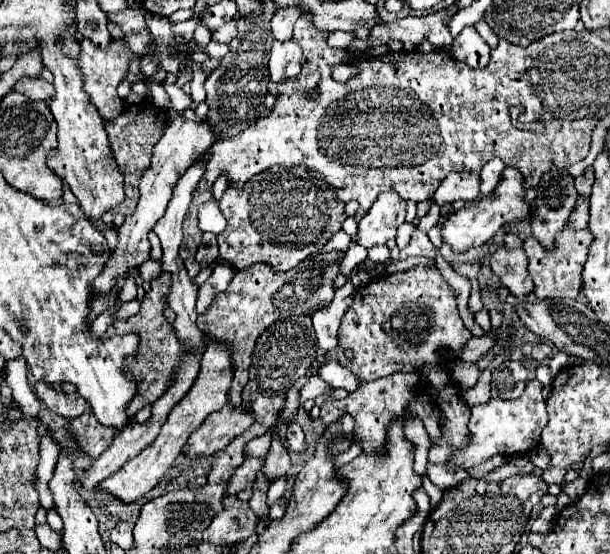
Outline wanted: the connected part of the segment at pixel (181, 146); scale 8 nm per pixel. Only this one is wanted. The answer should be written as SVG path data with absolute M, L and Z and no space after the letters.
M184 110L176 120L172 120L166 126L164 136L160 138L160 142L154 146L154 156L152 156L152 164L150 168L142 174L140 178L140 202L136 206L136 212L128 218L124 218L122 226L118 228L118 246L110 252L108 264L104 264L104 272L100 272L100 276L92 282L92 294L108 294L112 290L112 286L134 266L142 266L148 258L150 258L150 240L148 240L148 232L156 226L156 222L160 220L160 216L164 216L168 200L172 198L172 184L176 184L176 176L180 172L184 172L184 168L188 164L192 164L192 160L196 160L196 156L202 156L212 144L214 144L216 136L212 132L212 126L208 124L208 118L198 118L194 114L194 110Z

